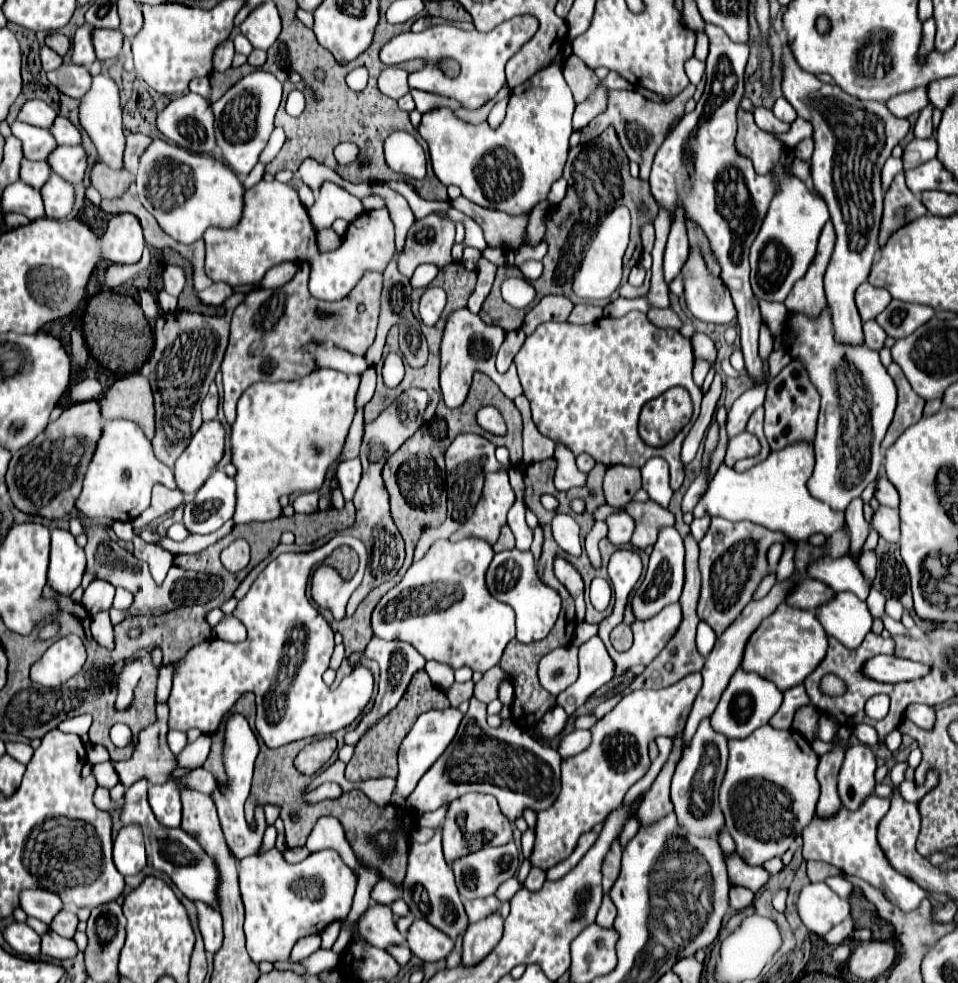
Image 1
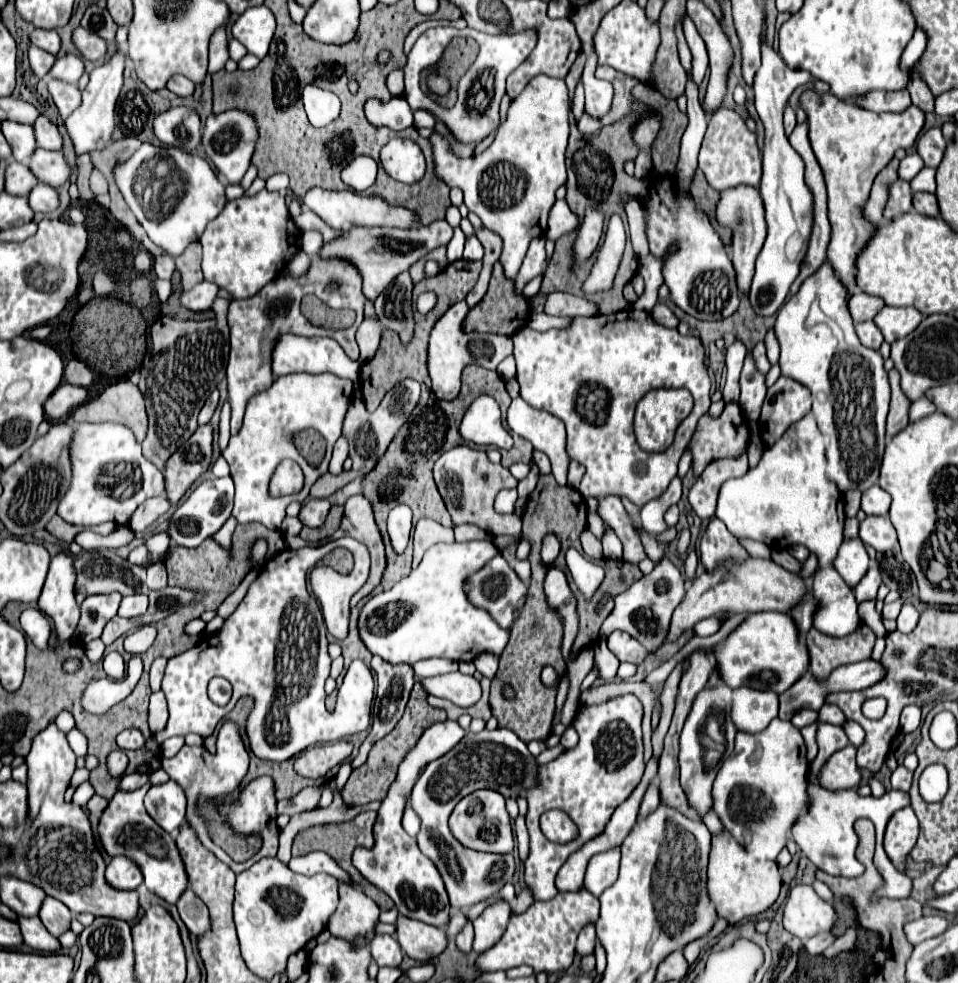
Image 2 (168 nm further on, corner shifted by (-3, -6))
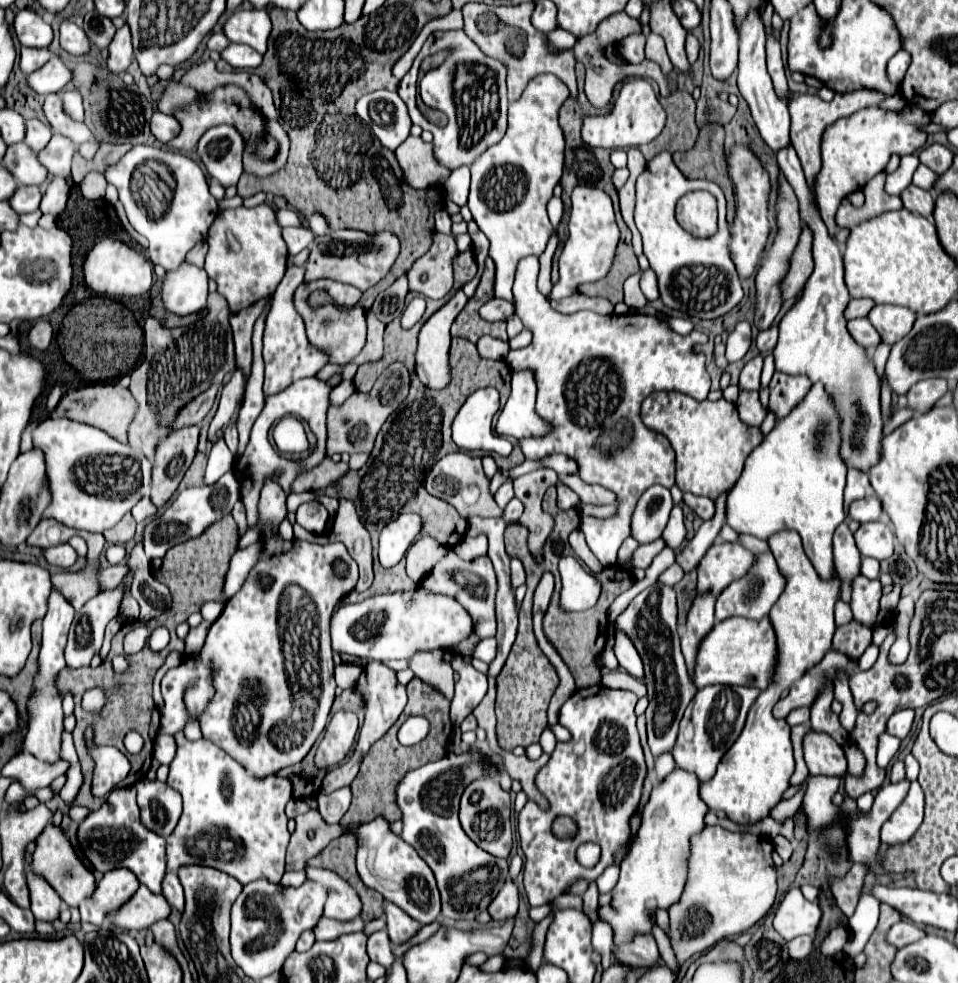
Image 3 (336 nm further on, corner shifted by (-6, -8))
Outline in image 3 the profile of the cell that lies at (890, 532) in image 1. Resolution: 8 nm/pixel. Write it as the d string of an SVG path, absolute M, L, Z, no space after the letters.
M884 521L862 523L860 529L854 533L854 539L862 557L884 561L894 553L894 533Z

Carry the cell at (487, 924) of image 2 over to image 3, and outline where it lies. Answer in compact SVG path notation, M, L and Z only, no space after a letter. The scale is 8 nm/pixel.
M506 879L504 887L496 895L496 899L490 903L488 911L494 921L506 921L518 913L518 887L512 879Z

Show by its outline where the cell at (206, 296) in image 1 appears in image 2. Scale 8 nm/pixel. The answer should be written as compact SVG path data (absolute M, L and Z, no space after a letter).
M203 281L203 283L195 285L191 291L183 291L181 303L191 311L207 311L207 309L211 309L213 301L217 299L217 291L219 291L219 287L215 283Z

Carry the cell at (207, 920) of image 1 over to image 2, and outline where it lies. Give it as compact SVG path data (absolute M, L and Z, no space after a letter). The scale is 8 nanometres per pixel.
M191 889L181 895L181 901L177 903L177 909L179 909L179 915L181 915L183 923L187 925L193 939L203 937L211 929L209 909Z

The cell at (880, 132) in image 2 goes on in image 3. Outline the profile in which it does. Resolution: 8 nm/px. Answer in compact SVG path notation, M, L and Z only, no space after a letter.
M906 105L902 111L884 111L876 107L864 107L858 113L840 119L830 125L822 139L822 169L814 179L814 193L820 207L820 215L830 229L830 235L838 231L834 223L836 209L844 197L852 191L862 189L876 173L884 171L892 155L910 155L926 143L926 133L920 131L922 125L930 123L930 115L914 105Z

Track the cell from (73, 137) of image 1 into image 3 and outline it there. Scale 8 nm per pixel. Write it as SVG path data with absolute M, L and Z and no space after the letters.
M28 119L26 121L26 145L32 149L32 151L38 151L42 147L46 147L46 141L50 141L52 133L50 133L50 127L38 119Z

